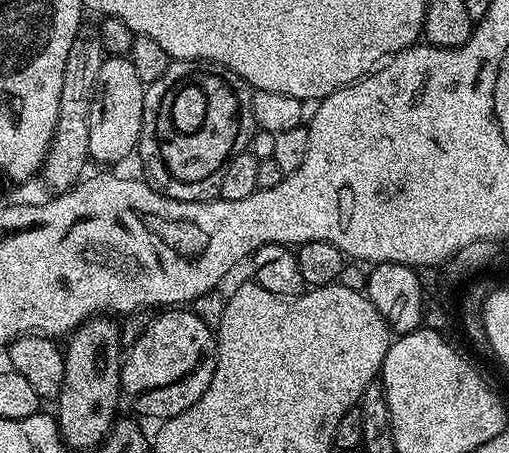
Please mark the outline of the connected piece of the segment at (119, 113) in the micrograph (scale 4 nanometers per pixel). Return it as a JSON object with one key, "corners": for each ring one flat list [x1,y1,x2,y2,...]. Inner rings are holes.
{"corners":[[111,56,105,59,99,68,99,78,95,89,93,109,89,111,89,155,95,161,105,164,101,166,116,166,123,159,134,155,138,142,141,140,143,126,143,98,147,85,135,74,135,66,124,56]]}

